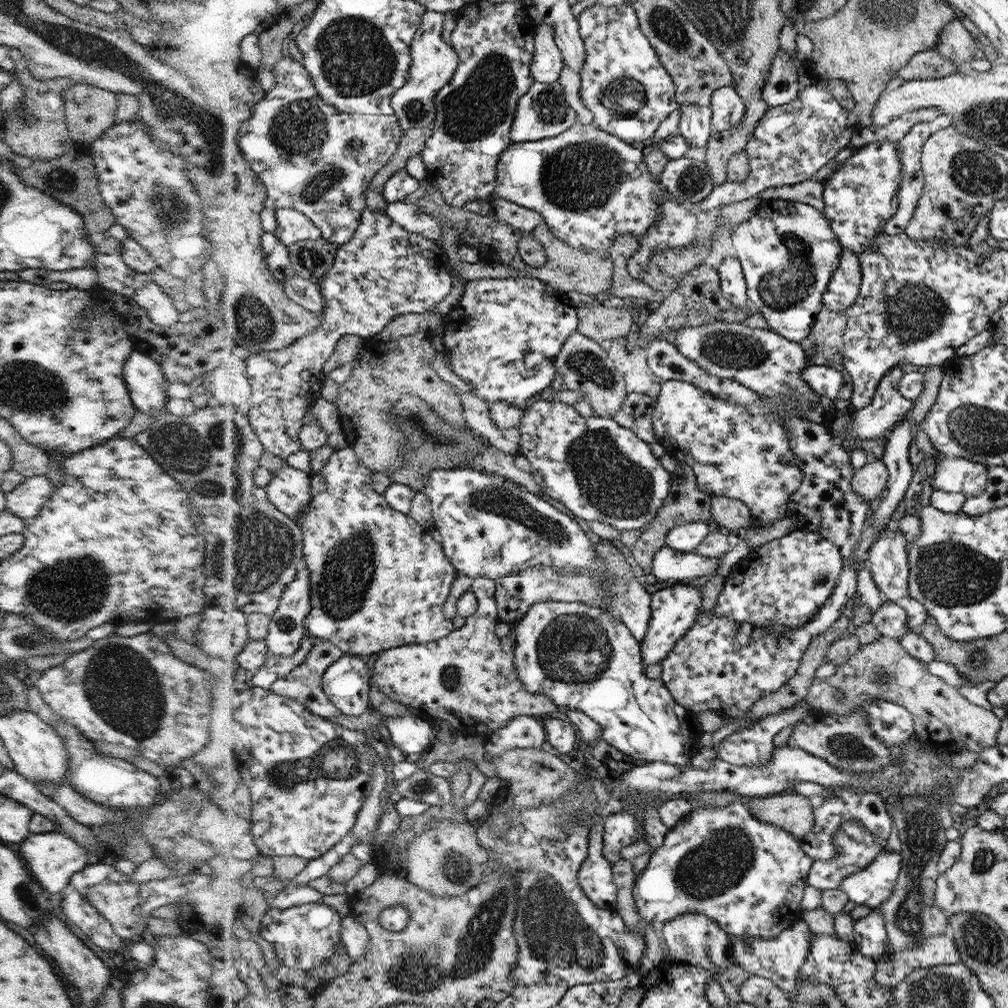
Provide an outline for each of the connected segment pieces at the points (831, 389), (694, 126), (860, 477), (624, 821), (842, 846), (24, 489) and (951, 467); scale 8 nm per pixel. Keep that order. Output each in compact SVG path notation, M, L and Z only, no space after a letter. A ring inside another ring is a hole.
M809 364L802 372L806 385L812 388L818 395L836 399L838 392L844 388L844 376L838 370L828 366L816 366Z
M697 104L682 105L679 122L679 134L689 142L692 150L704 149L710 135L714 133L710 107L701 107Z
M872 459L854 473L851 489L864 500L872 501L882 496L889 479L887 465L881 459Z
M630 811L611 813L604 818L603 824L603 856L610 864L621 863L620 851L626 846L636 843L636 817Z
M858 821L842 823L840 828L833 834L834 845L838 847L838 856L832 860L820 860L812 864L810 874L807 876L807 884L818 890L838 889L847 876L860 872L863 868L872 864L876 857L884 852L882 846L884 839L877 837Z
M45 475L25 478L12 492L6 494L6 506L12 516L30 522L52 496L52 481Z
M941 454L941 462L936 462L931 468L934 488L960 493L967 498L983 494L990 478L987 465L944 454Z

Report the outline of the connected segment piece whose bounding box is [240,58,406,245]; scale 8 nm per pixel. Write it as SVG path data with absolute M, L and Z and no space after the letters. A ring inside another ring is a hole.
M293 58L280 61L274 68L277 88L256 104L253 117L243 124L240 146L268 189L268 208L295 208L307 214L322 230L326 240L344 245L360 230L368 206L367 192L376 175L399 151L406 130L400 117L349 113L323 99L306 64Z

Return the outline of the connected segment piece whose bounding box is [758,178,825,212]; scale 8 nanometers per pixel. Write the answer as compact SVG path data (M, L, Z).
M810 178L790 186L767 188L758 195L759 200L782 199L800 201L823 212L823 184Z

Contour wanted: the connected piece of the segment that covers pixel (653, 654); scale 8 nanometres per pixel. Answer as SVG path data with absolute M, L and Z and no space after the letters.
M692 583L678 585L660 585L651 592L651 615L647 633L642 644L643 666L650 666L664 659L675 648L678 640L694 626L704 612L701 605L701 591L692 587Z

